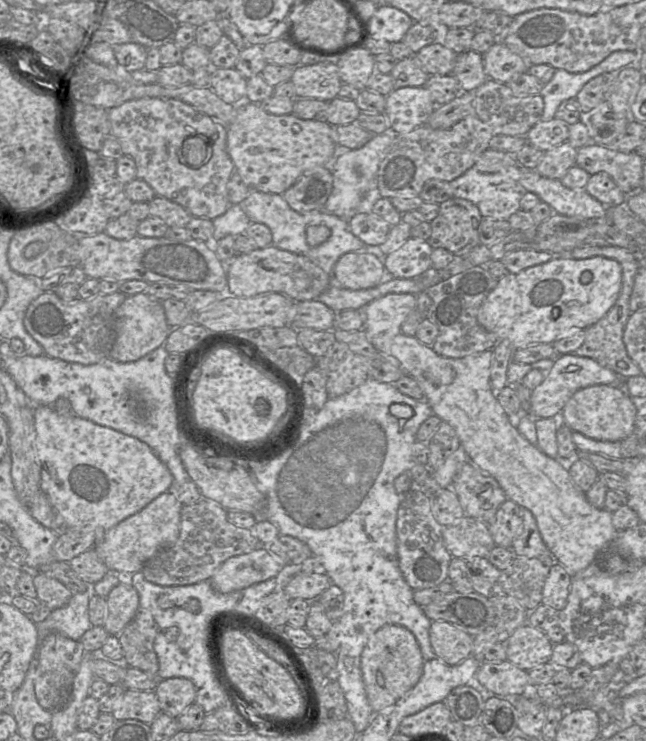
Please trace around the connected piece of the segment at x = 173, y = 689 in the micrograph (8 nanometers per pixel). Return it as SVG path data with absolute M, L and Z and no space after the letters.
M173 677L159 680L154 690L161 713L177 718L195 703L197 688L191 680Z

